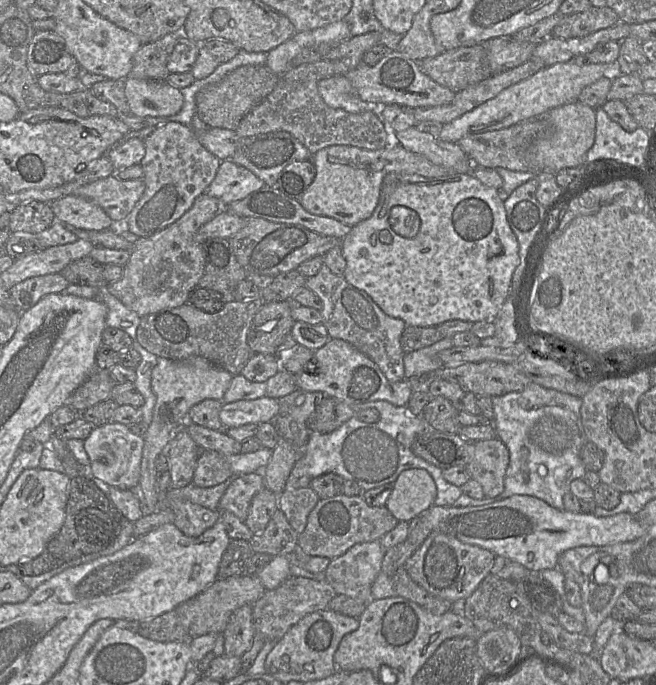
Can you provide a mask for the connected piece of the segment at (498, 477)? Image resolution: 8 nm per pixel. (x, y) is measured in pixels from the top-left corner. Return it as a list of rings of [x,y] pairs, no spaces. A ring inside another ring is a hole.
[[[499,438],[475,442],[473,459],[466,467],[470,474],[470,478],[481,485],[485,497],[493,498],[504,491],[505,476],[509,465],[509,458],[509,450]]]

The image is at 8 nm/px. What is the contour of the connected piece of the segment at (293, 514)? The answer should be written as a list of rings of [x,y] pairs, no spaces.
[[[310,486],[288,489],[279,495],[278,508],[297,534],[301,534],[306,528],[310,512],[319,500],[319,496]]]

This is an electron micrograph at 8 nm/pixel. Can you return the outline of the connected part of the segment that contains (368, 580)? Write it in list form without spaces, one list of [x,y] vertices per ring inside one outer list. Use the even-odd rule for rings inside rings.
[[[380,541],[356,544],[345,554],[330,561],[323,578],[336,595],[346,595],[358,602],[370,603],[371,587],[386,551]]]

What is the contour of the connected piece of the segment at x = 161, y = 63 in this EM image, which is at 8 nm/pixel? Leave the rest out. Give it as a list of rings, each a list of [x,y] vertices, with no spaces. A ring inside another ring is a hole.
[[[179,33],[168,34],[159,40],[143,44],[133,58],[133,67],[127,78],[142,80],[166,80],[168,62],[179,39]]]

